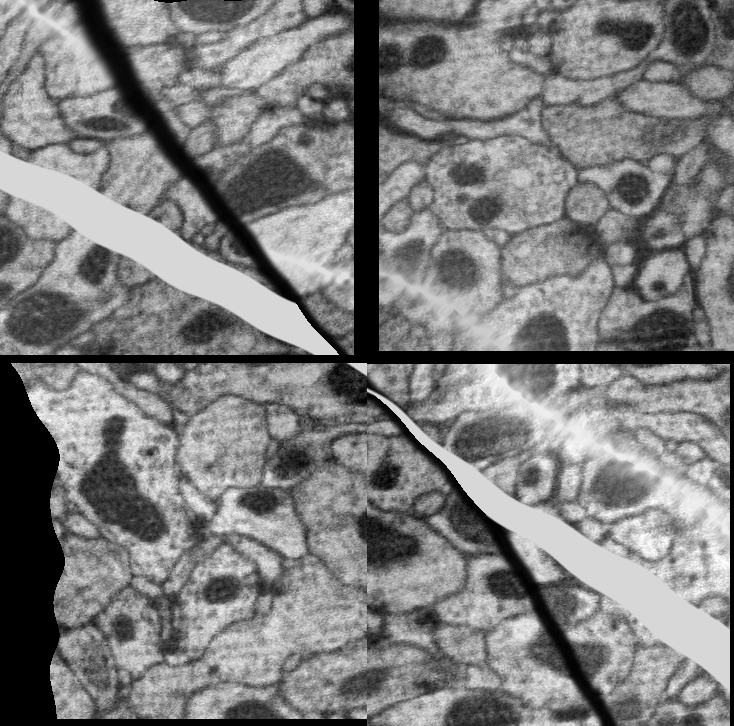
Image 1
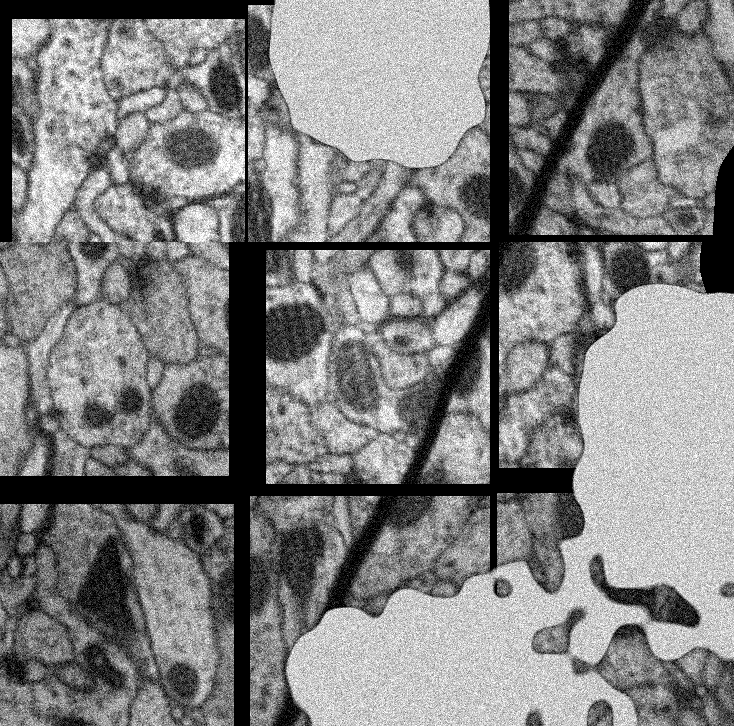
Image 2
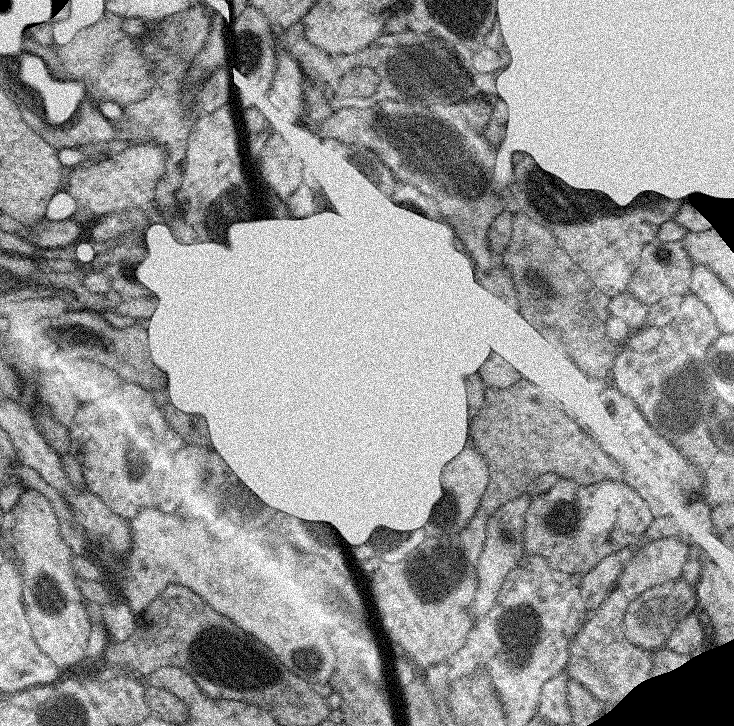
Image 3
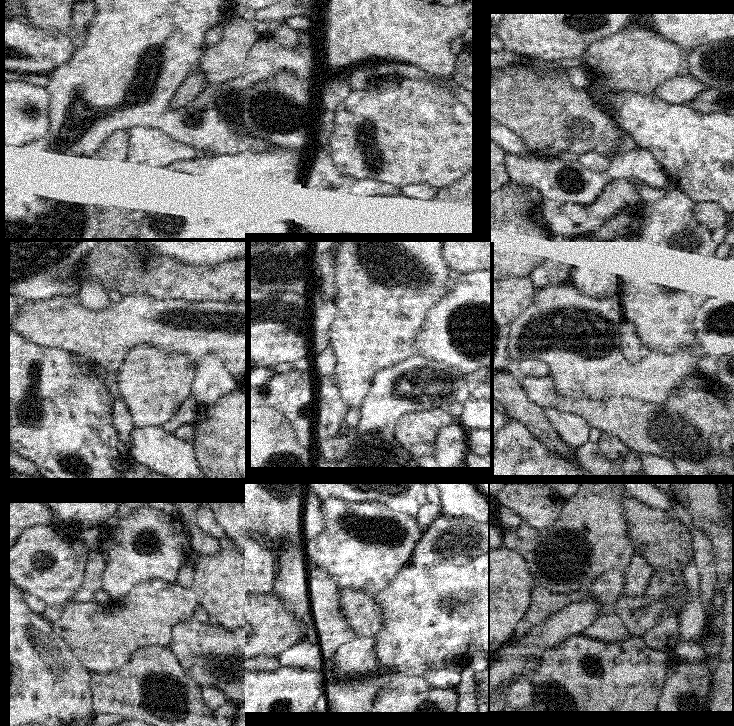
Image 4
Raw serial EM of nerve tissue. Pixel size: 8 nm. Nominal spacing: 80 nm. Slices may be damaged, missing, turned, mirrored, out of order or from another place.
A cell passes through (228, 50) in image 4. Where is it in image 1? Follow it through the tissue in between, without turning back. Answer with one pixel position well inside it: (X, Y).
(457, 71)

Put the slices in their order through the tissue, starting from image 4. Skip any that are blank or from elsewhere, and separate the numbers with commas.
4, 2, 1, 3

